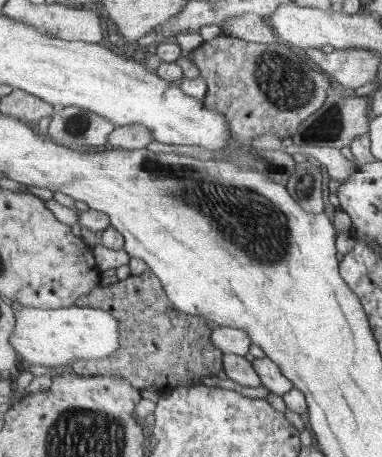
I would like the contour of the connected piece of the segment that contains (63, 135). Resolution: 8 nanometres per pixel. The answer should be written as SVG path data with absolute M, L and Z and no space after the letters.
M79 107L57 109L48 134L53 142L73 149L94 149L109 143L116 126L107 118Z

